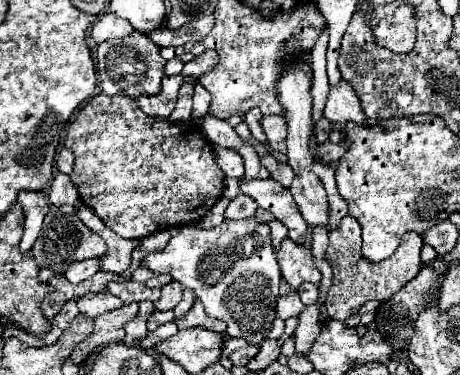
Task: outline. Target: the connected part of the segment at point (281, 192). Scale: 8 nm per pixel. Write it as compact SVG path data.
M267 178L267 180L241 180L241 194L251 196L261 208L271 210L277 220L281 220L289 228L289 238L297 244L307 242L307 222L303 222L303 216L299 214L299 206L295 206L295 200L291 198L289 188L285 188L281 182Z

